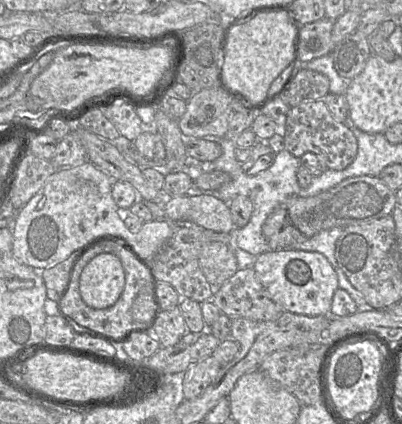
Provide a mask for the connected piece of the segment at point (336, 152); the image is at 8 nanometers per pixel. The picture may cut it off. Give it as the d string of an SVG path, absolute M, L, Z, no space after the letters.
M323 100L306 101L290 108L283 125L281 125L281 131L284 137L285 149L293 156L300 158L306 152L312 152L323 162L326 169L343 170L354 161L357 154L357 139L355 135L346 123L338 122L333 118Z

